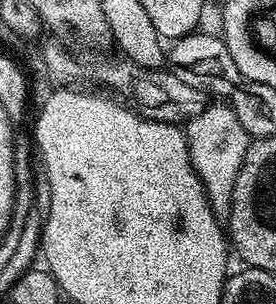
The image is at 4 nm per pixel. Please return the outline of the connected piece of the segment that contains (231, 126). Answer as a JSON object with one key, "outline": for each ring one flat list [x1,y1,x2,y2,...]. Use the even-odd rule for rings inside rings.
{"outline":[[191,120,185,123,186,142,190,145,190,159,199,180,204,184,210,207,214,213,222,216,229,211,232,200,232,188,236,184,236,176,244,164,244,156,248,152,252,138,244,127,235,120,229,122,206,122,207,120]]}

